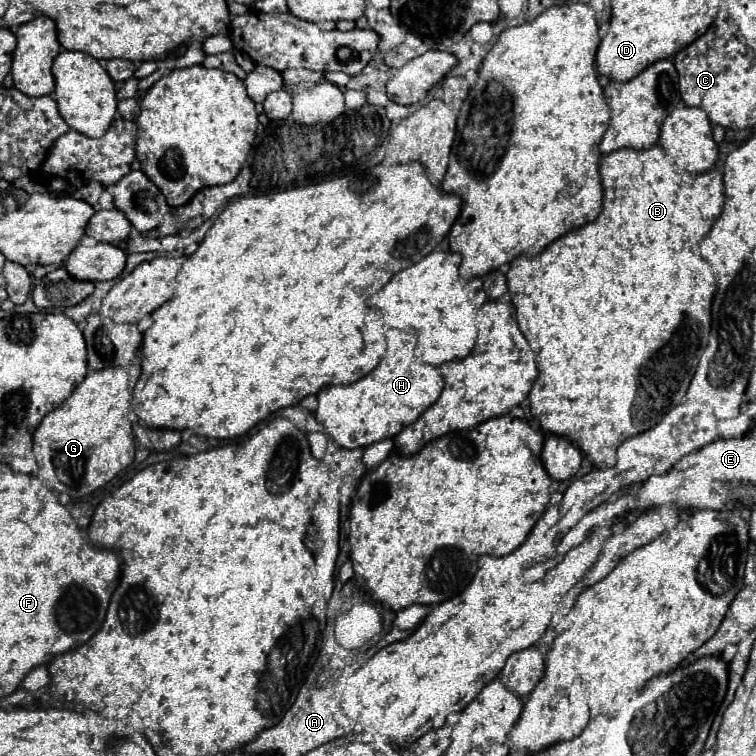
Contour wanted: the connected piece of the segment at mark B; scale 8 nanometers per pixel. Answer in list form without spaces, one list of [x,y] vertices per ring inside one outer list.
[[[655,143],[647,149],[635,149],[635,147],[623,147],[611,153],[601,155],[601,179],[605,187],[605,203],[603,211],[595,221],[589,221],[581,227],[569,229],[563,233],[563,237],[555,237],[547,249],[539,251],[537,255],[523,253],[511,261],[511,269],[507,273],[511,297],[517,309],[517,319],[523,335],[527,337],[531,349],[537,353],[539,363],[539,377],[531,389],[531,413],[541,421],[541,427],[551,433],[569,435],[575,439],[583,451],[587,451],[597,465],[615,465],[615,453],[623,439],[633,437],[655,423],[661,421],[661,417],[667,413],[667,409],[681,403],[687,395],[689,383],[697,369],[699,351],[707,347],[709,343],[709,319],[711,319],[711,303],[717,289],[717,277],[707,259],[697,253],[701,241],[709,233],[711,225],[723,211],[725,201],[725,183],[723,173],[719,169],[709,169],[703,173],[687,173],[681,171],[671,157],[667,157],[665,149]]]

